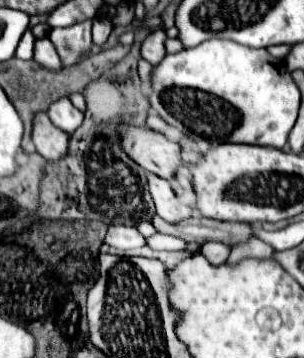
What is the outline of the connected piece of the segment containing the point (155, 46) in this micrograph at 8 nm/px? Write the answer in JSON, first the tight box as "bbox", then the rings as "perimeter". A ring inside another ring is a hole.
{"bbox":[140,29,166,65],"perimeter":[[[156,29],[142,41],[142,49],[140,49],[142,57],[146,61],[150,61],[152,65],[158,65],[162,61],[162,57],[166,55],[164,39],[166,39],[166,33],[162,29]]]}

